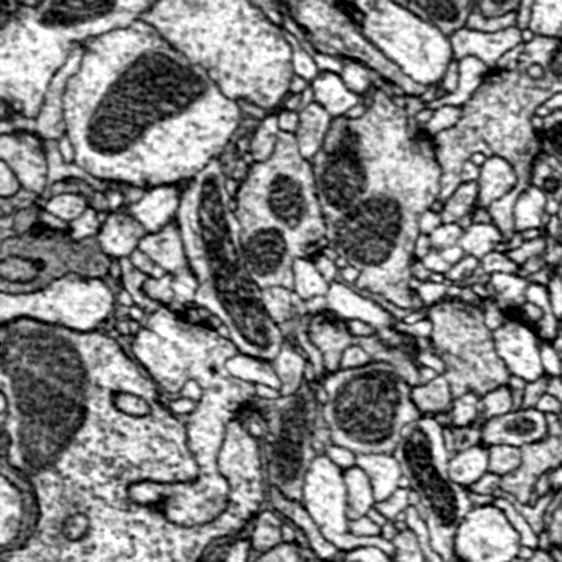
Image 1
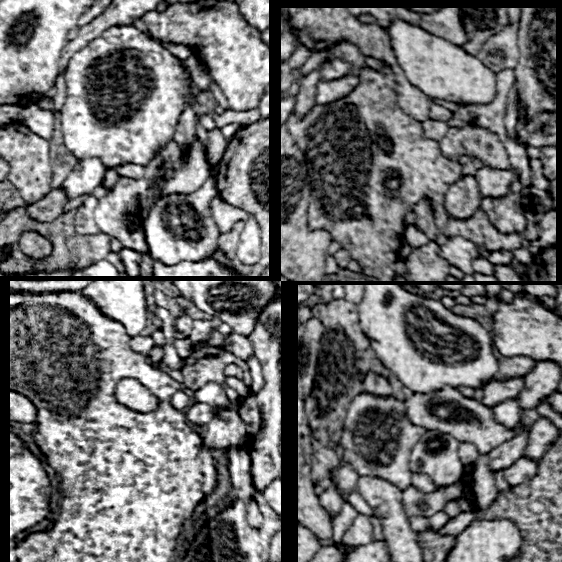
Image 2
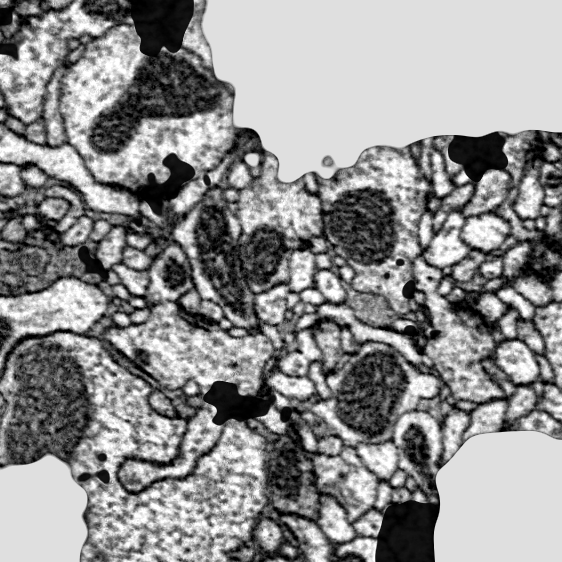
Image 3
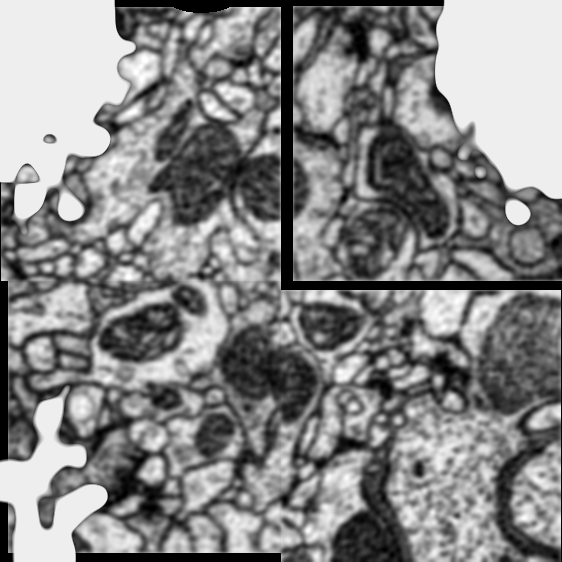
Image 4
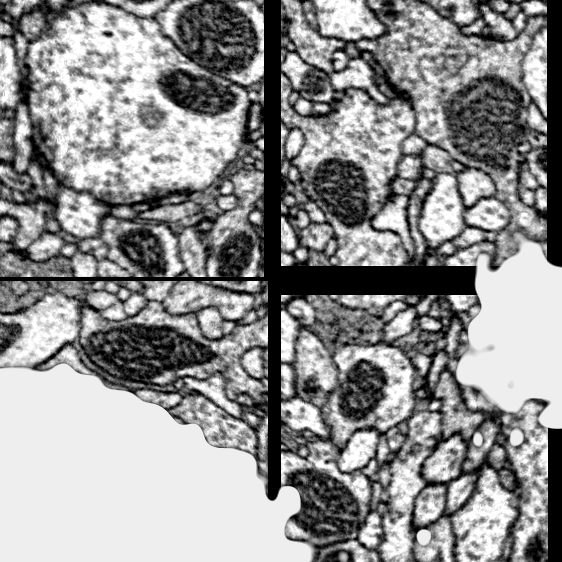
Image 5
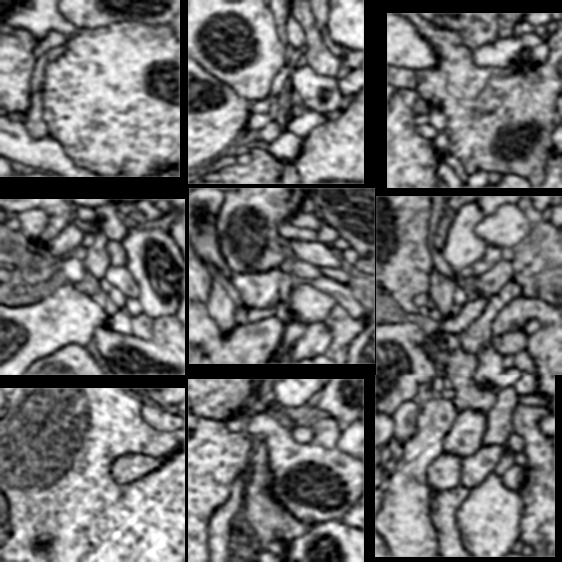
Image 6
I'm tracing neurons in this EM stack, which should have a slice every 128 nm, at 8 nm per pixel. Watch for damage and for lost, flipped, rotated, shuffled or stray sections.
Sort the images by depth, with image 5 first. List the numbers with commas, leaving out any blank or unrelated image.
5, 6, 3, 1, 2, 4

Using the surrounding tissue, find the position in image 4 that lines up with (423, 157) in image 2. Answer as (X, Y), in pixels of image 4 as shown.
(120, 170)

